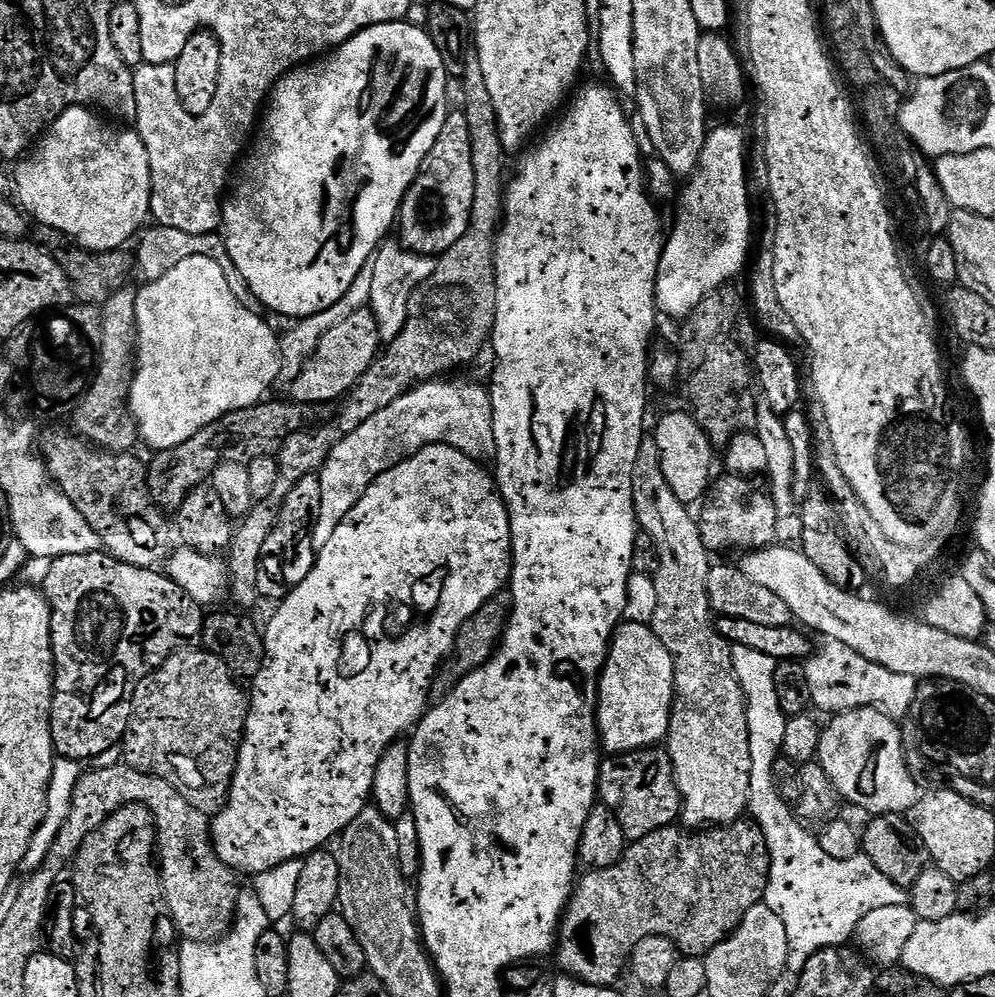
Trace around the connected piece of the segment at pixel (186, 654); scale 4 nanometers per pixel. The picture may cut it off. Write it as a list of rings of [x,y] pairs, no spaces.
[[[181,650],[164,661],[155,672],[140,681],[132,695],[132,713],[128,719],[128,733],[122,741],[123,763],[134,770],[170,782],[198,810],[209,818],[228,803],[228,790],[236,773],[236,763],[240,757],[240,744],[244,740],[244,727],[248,721],[250,696],[239,688],[227,666],[207,650],[192,652]]]

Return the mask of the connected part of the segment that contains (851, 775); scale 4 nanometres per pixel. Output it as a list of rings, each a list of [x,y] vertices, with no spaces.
[[[859,708],[853,712],[841,712],[831,717],[828,728],[820,733],[818,762],[826,770],[826,778],[838,790],[841,801],[865,808],[868,814],[906,814],[920,801],[922,788],[911,776],[905,760],[901,725],[877,708]]]

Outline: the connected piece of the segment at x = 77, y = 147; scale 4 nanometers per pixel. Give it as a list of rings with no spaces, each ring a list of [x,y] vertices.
[[[91,107],[67,108],[61,116],[56,117],[55,122],[48,125],[46,131],[39,137],[38,143],[15,165],[16,176],[14,172],[14,192],[20,195],[18,204],[21,209],[37,225],[45,224],[54,230],[58,230],[69,241],[75,242],[81,248],[87,248],[89,252],[114,252],[125,247],[124,243],[135,237],[149,223],[150,213],[152,210],[152,179],[150,178],[150,158],[146,154],[146,146],[142,142],[140,133],[135,130],[123,132],[120,128],[111,128],[107,124],[107,119],[101,118]]]

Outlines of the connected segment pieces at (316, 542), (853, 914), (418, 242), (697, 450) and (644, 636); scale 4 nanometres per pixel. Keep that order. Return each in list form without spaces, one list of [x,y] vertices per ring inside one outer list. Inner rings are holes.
[[[425,382],[416,385],[415,388],[398,397],[386,410],[378,410],[374,418],[366,418],[358,430],[354,430],[326,458],[324,467],[320,469],[320,485],[322,486],[322,498],[320,509],[316,515],[316,525],[312,531],[312,544],[320,549],[330,542],[334,530],[350,514],[350,510],[364,497],[366,490],[377,478],[388,472],[394,466],[398,466],[403,460],[409,460],[414,454],[418,454],[426,446],[431,444],[445,444],[456,448],[462,454],[466,454],[473,461],[484,462],[484,459],[495,457],[496,443],[494,442],[494,426],[492,425],[492,397],[487,387],[479,388],[476,384],[440,384],[444,382]]]
[[[735,646],[732,648],[732,669],[738,678],[740,688],[744,691],[744,705],[748,707],[746,710],[746,722],[748,723],[748,746],[750,750],[750,762],[752,769],[750,770],[750,790],[748,791],[748,812],[751,819],[762,830],[762,834],[766,838],[766,846],[768,847],[768,885],[764,891],[763,903],[768,904],[770,910],[774,910],[775,914],[781,916],[783,925],[786,928],[786,938],[788,940],[788,954],[787,954],[787,973],[792,973],[792,976],[798,976],[805,968],[806,962],[820,952],[822,949],[835,948],[837,946],[844,946],[849,943],[856,935],[856,927],[858,922],[862,922],[862,918],[866,918],[866,914],[870,914],[870,910],[878,910],[878,906],[898,906],[905,903],[906,892],[905,889],[900,888],[894,882],[890,882],[890,878],[886,878],[886,874],[882,874],[882,870],[878,870],[874,866],[874,862],[870,862],[868,857],[861,854],[855,856],[852,860],[839,860],[838,858],[830,858],[830,854],[826,854],[822,850],[819,839],[805,825],[801,824],[796,818],[795,811],[783,800],[781,793],[776,786],[777,773],[772,771],[776,768],[776,759],[779,761],[782,756],[782,749],[784,747],[784,738],[786,732],[786,722],[789,717],[784,715],[782,706],[778,702],[778,694],[774,690],[774,674],[776,673],[777,660],[770,658],[766,654],[758,654],[758,650],[750,650],[746,646]]]
[[[449,111],[442,125],[437,141],[431,147],[429,154],[421,164],[420,175],[408,188],[404,201],[400,204],[398,213],[399,243],[404,249],[419,256],[439,258],[449,252],[453,246],[466,234],[471,226],[471,212],[474,206],[474,154],[470,146],[470,122],[463,111]]]
[[[691,411],[668,412],[657,422],[654,451],[660,461],[662,474],[675,496],[689,506],[703,501],[714,476],[711,472],[714,445]]]
[[[621,623],[608,645],[608,657],[600,671],[596,702],[596,731],[601,749],[608,754],[643,752],[667,737],[672,701],[676,698],[676,675],[670,650],[647,623]]]

